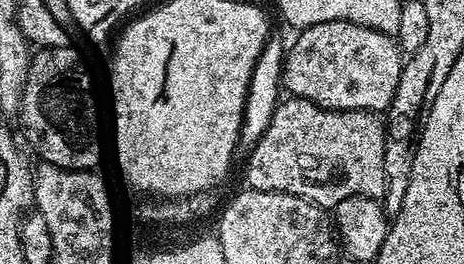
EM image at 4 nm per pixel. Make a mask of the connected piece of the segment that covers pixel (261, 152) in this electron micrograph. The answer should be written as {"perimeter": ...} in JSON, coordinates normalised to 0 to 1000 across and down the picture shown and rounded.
{"perimeter":[[[616,364],[601,383],[575,496],[534,587],[528,701],[543,720],[636,735],[696,788],[722,788],[746,746],[769,735],[823,758],[832,746],[830,545],[832,466],[821,428],[700,417],[662,371]]]}

